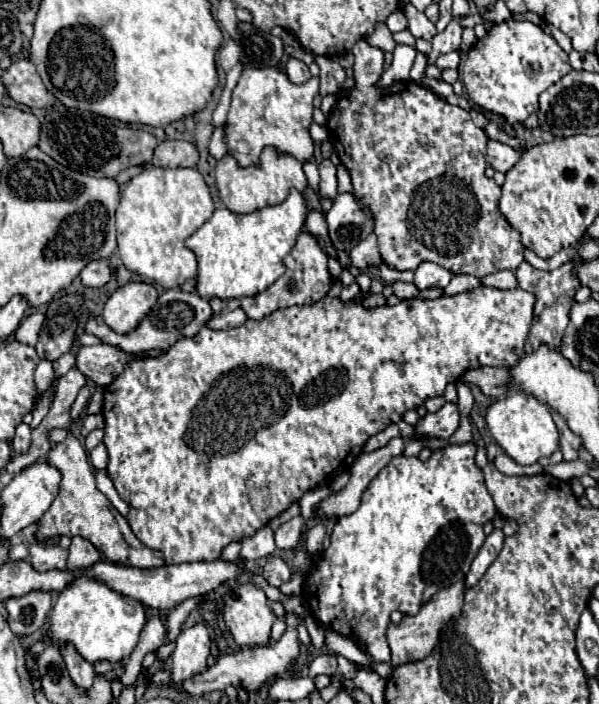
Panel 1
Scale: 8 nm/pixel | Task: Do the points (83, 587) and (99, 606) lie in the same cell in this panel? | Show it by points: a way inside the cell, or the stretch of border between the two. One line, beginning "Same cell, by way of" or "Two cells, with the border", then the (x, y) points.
Same cell, by way of (94, 593)

